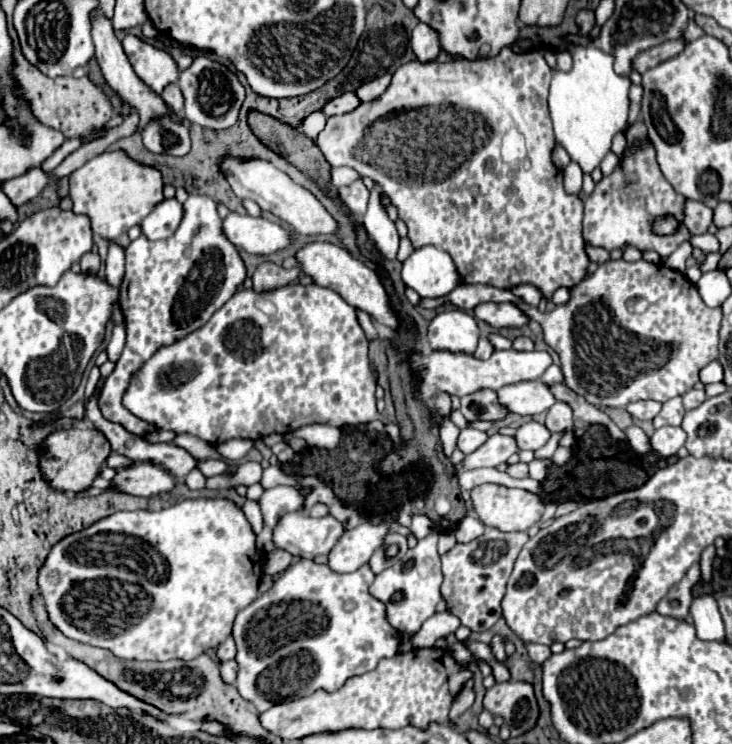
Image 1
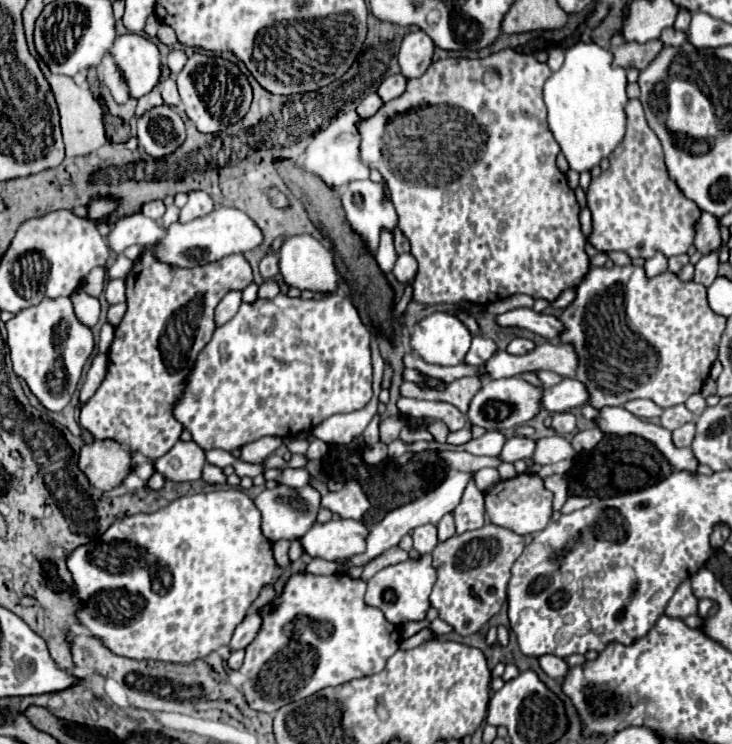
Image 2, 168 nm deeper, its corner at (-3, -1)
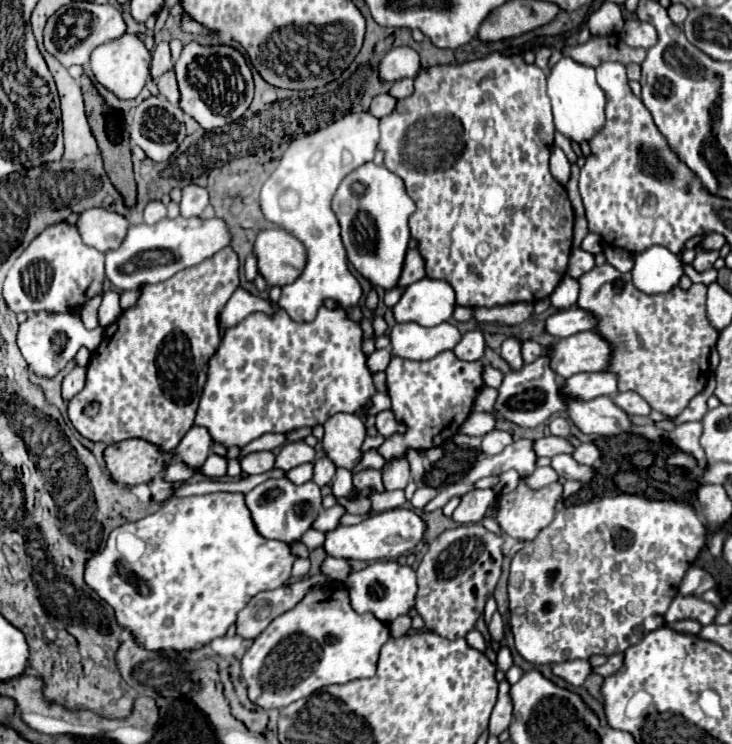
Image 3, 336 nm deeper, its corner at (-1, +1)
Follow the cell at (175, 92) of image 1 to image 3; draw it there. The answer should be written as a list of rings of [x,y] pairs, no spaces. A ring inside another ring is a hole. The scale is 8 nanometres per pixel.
[[[168,71],[168,73],[164,73],[160,79],[158,79],[158,89],[160,89],[160,95],[164,95],[170,103],[178,103],[178,83],[176,83],[176,75],[174,75],[174,71]]]

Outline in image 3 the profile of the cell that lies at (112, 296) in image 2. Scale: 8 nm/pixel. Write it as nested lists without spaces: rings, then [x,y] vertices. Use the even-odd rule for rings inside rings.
[[[106,291],[102,305],[100,305],[100,311],[98,311],[100,327],[108,327],[110,323],[114,323],[116,317],[120,317],[120,313],[122,313],[122,309],[120,309],[120,303],[118,303],[118,293]]]

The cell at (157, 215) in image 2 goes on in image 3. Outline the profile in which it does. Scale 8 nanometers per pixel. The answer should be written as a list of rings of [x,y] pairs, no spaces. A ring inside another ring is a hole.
[[[150,201],[146,205],[146,209],[144,209],[144,223],[146,225],[154,225],[164,217],[166,217],[166,207],[160,201]]]

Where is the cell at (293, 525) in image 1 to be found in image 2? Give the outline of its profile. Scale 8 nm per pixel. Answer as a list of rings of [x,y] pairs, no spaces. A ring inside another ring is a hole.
[[[332,519],[330,523],[314,523],[314,527],[300,539],[310,557],[326,561],[344,561],[366,551],[368,527],[354,519]]]

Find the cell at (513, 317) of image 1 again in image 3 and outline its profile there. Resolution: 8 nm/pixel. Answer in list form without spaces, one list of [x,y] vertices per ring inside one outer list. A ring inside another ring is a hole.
[[[566,309],[550,315],[546,319],[546,333],[552,337],[570,337],[580,331],[588,331],[594,327],[594,319],[582,309]]]

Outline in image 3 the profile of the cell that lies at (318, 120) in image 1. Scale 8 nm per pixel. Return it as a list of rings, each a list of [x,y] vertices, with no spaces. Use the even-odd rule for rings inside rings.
[[[348,113],[324,129],[296,137],[296,141],[292,141],[282,155],[276,171],[262,187],[260,207],[264,217],[270,223],[290,231],[308,249],[308,263],[302,275],[292,285],[282,287],[282,297],[278,301],[278,305],[288,311],[292,321],[312,321],[324,299],[334,299],[340,307],[350,309],[356,307],[362,297],[360,283],[354,275],[350,275],[346,265],[340,225],[332,213],[332,197],[340,181],[352,173],[352,169],[358,169],[364,161],[374,159],[378,137],[378,119],[374,115]]]

